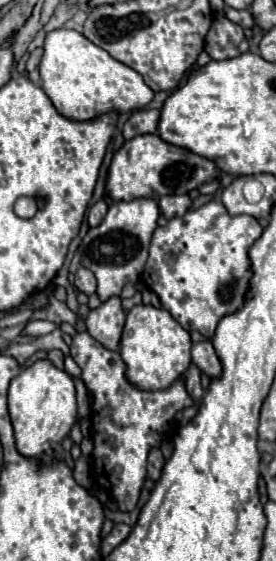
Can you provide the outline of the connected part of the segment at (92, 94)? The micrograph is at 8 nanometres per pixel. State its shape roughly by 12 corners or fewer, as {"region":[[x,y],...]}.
{"region":[[74,29],[44,39],[42,89],[94,119],[152,101],[142,75]]}

